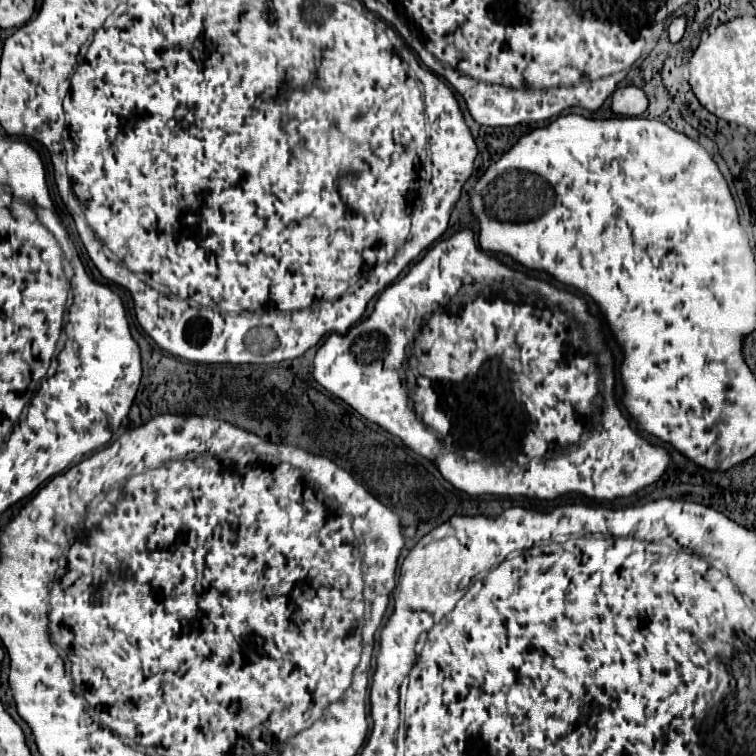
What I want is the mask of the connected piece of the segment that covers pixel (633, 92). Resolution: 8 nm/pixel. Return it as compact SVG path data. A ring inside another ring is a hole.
M622 87L612 95L610 111L618 117L638 117L646 111L648 99L638 87Z

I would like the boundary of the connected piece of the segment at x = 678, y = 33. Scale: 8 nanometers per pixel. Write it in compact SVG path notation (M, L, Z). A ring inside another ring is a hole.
M676 17L668 27L670 43L678 43L682 39L682 35L684 35L684 29L686 29L686 17Z

